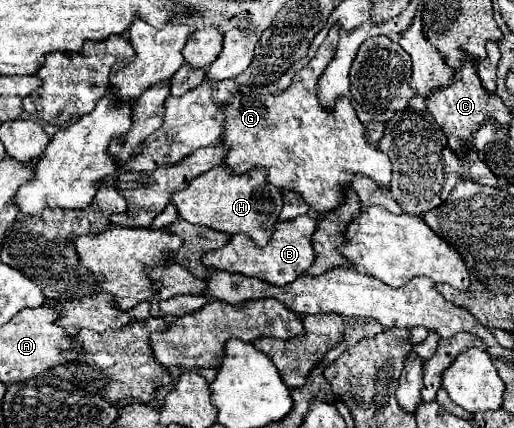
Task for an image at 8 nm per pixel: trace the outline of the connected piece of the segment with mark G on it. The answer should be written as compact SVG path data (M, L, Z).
M333 26L313 60L293 76L293 84L287 92L279 96L261 90L253 90L251 94L237 92L225 110L227 124L223 144L231 148L225 164L237 174L257 166L267 168L269 184L281 192L299 194L317 214L327 214L341 206L345 200L345 184L349 186L357 174L369 176L383 190L389 190L391 184L391 160L367 144L365 126L359 122L351 102L341 98L337 110L327 112L315 96L319 74L331 62L337 40L339 30Z

